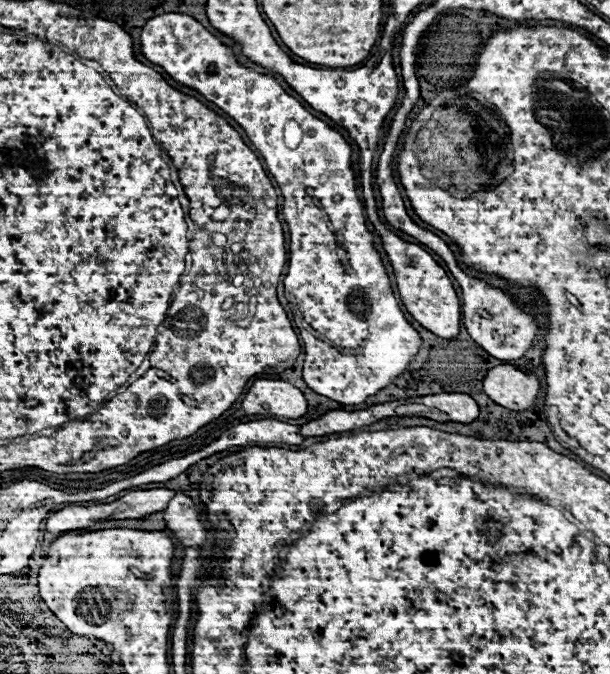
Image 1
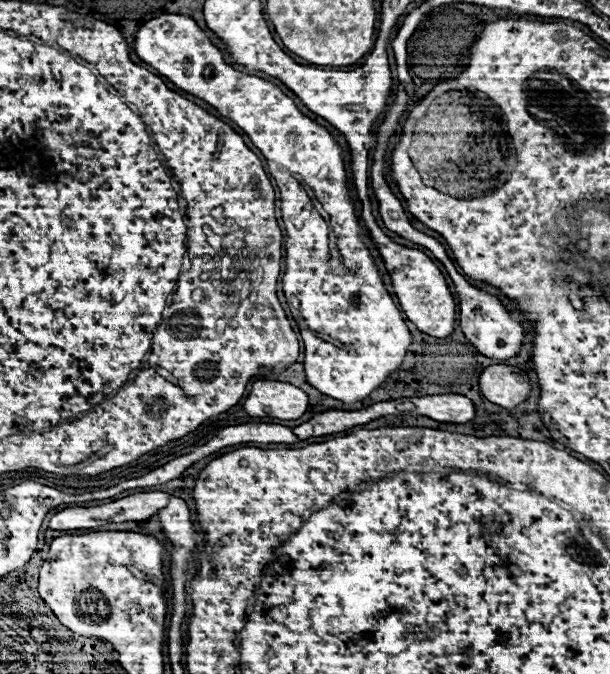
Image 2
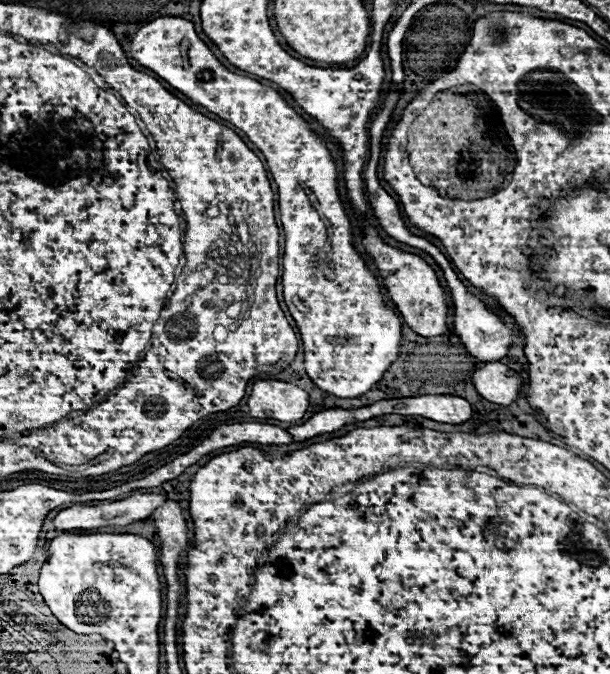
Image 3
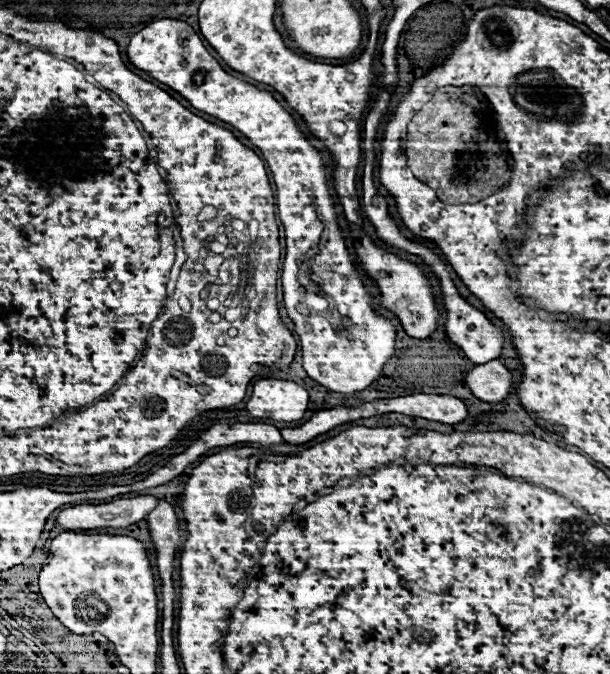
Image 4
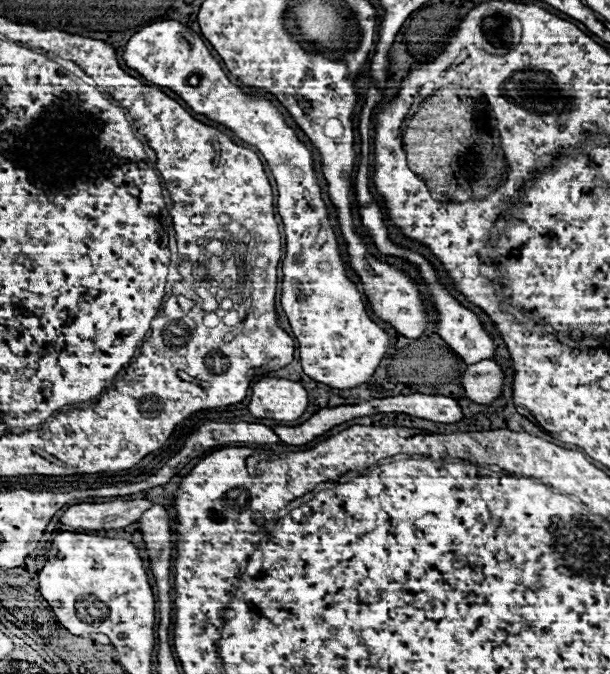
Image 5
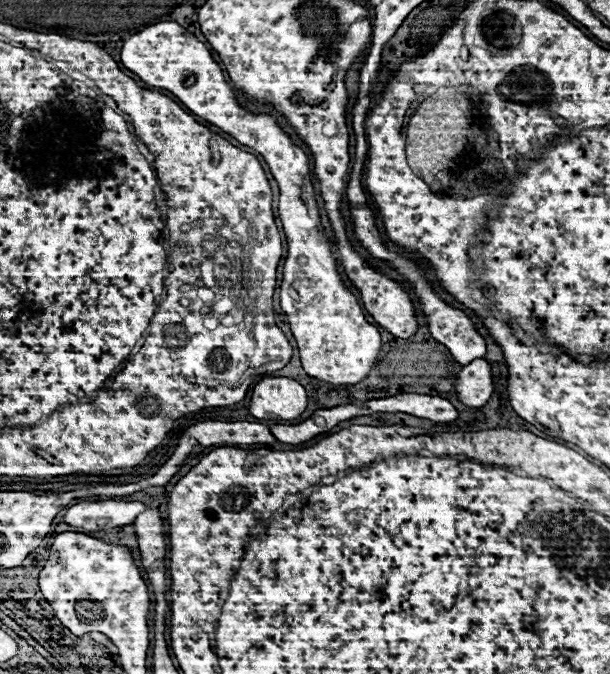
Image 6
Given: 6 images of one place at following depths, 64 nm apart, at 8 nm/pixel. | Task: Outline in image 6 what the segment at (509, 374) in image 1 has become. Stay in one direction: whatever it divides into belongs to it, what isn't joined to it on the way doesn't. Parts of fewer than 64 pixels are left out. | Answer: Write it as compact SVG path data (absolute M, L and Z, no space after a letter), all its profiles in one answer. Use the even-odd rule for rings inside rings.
M480 358L466 364L460 370L454 386L458 392L458 400L462 404L472 406L472 408L484 406L494 394L494 378L492 378L490 362Z

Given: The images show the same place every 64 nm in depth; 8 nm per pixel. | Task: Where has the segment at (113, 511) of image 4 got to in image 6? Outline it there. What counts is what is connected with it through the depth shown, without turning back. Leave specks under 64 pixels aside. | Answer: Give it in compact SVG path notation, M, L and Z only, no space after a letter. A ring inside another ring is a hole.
M122 500L80 502L70 506L70 510L64 516L64 522L82 528L86 532L100 532L132 524L136 516L146 508L148 506L144 502L122 502Z

